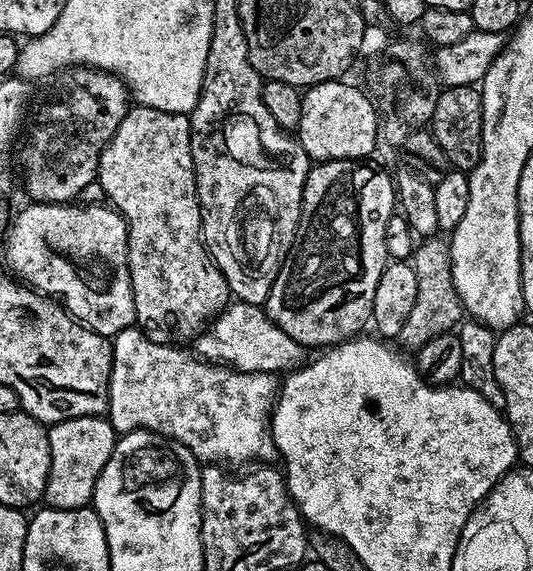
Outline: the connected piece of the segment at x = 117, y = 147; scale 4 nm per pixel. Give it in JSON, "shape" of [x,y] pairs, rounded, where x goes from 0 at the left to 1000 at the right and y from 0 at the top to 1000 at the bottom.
{"shape":[[[248,184],[186,277],[182,326],[208,345],[206,359],[238,387],[238,461],[259,576],[280,595],[306,606],[364,594],[426,541],[435,511],[381,426],[381,371],[373,364],[373,331],[358,271],[356,205]]]}

